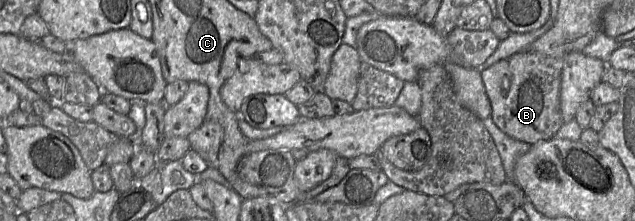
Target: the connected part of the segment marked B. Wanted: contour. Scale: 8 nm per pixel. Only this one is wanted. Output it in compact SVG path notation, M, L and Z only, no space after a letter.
M522 51L502 59L492 66L481 70L481 77L491 105L491 119L509 137L535 144L555 137L564 121L560 110L560 86L563 58Z

